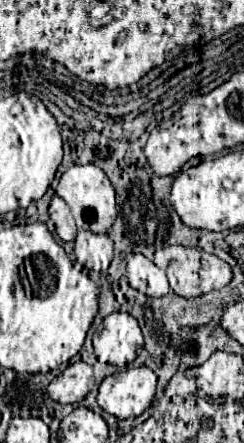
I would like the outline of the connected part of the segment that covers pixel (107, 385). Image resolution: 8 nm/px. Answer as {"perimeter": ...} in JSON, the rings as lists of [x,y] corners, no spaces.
{"perimeter":[[[147,366],[127,368],[119,374],[107,376],[97,394],[99,406],[121,420],[141,416],[155,396],[157,376]]]}

